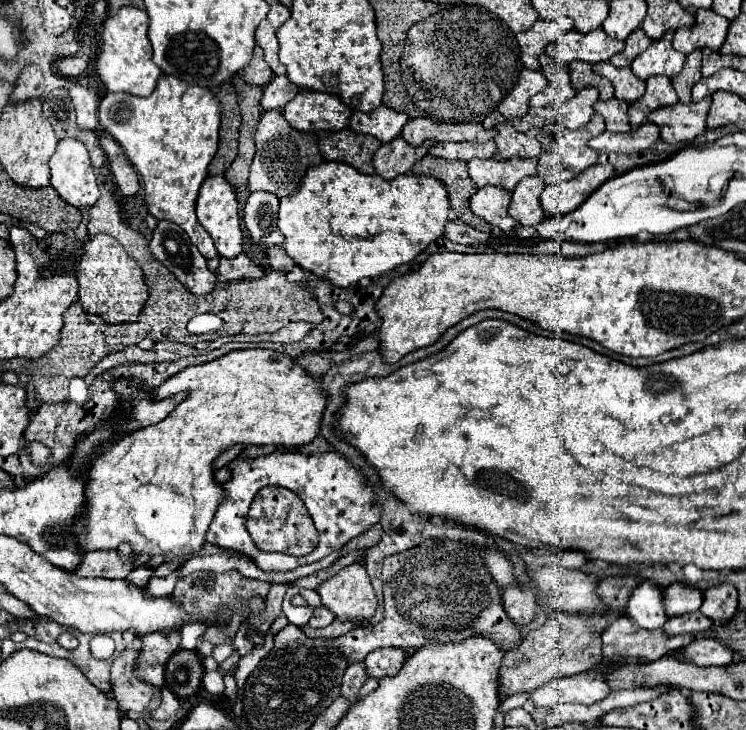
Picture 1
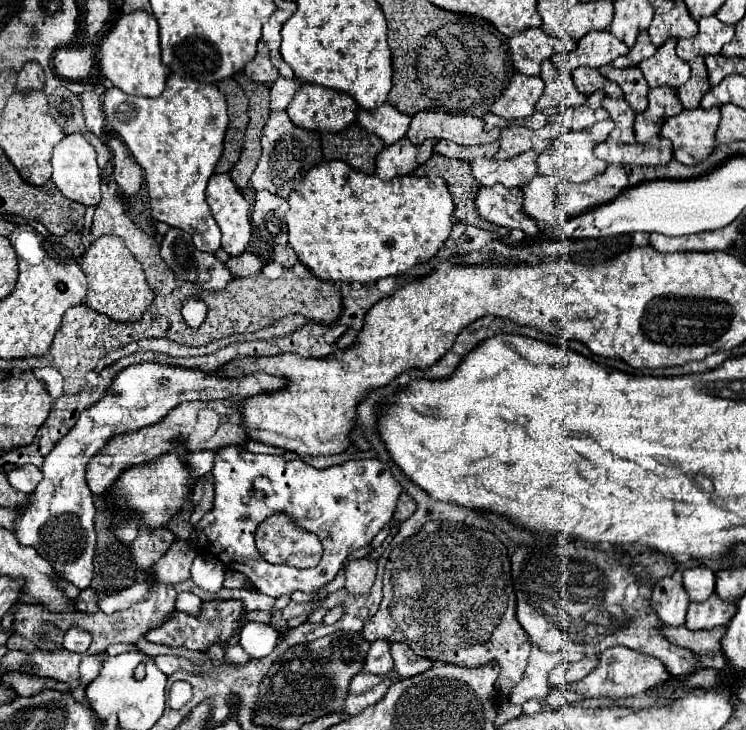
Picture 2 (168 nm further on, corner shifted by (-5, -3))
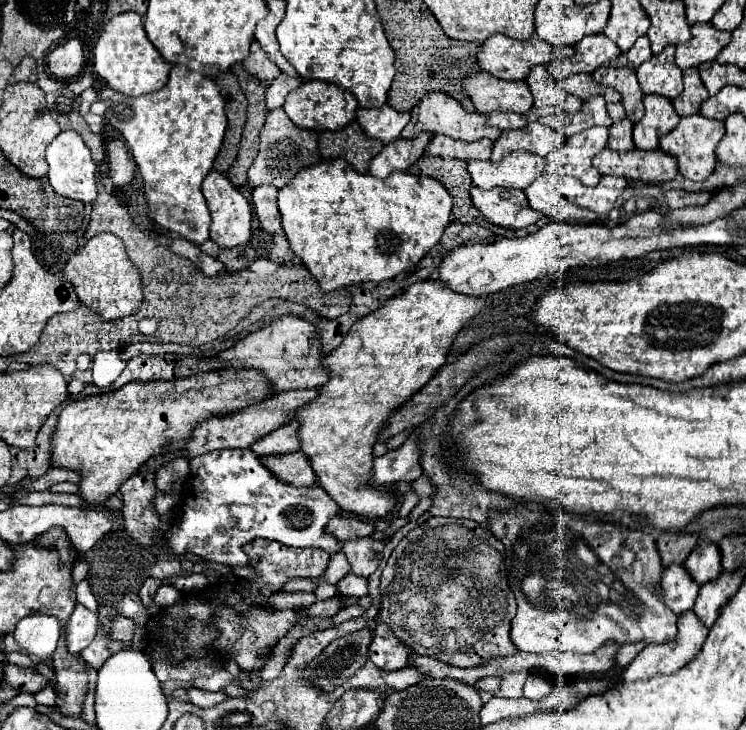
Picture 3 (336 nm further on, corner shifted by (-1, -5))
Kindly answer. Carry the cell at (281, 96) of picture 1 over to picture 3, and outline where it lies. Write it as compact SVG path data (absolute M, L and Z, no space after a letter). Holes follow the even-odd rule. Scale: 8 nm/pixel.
M281 74L279 78L275 78L267 88L267 108L273 110L283 106L287 94L299 86L301 86L301 78L291 78L287 74Z

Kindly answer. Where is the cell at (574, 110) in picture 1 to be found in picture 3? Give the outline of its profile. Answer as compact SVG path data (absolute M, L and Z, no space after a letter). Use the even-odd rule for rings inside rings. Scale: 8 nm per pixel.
M593 96L589 100L585 100L583 108L573 116L563 114L563 122L565 122L563 124L565 128L561 132L567 138L581 132L581 130L587 130L591 126L607 126L607 128L611 126L611 118L605 110L605 100L601 96Z

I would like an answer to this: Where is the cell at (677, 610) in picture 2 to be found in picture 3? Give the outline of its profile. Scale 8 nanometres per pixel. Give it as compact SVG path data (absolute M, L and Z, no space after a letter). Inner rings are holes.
M669 566L663 570L661 576L661 586L663 586L663 602L675 612L683 614L693 608L693 602L697 598L699 584L689 576L685 566Z

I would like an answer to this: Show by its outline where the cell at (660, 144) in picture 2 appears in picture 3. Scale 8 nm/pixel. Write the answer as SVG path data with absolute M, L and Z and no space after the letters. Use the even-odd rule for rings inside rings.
M609 148L601 150L593 158L593 166L605 176L621 176L629 182L643 184L667 184L677 176L677 162L663 150L633 150L633 152L613 152Z

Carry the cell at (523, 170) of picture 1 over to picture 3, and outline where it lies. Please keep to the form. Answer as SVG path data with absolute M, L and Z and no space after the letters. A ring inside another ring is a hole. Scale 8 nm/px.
M513 152L501 162L469 162L469 174L479 188L521 188L525 190L543 170L545 158L531 152Z

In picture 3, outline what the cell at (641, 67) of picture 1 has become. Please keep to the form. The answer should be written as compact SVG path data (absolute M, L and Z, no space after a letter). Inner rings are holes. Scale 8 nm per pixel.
M671 44L637 68L637 80L643 94L659 94L669 100L681 94L683 80L681 80L681 70L675 64L673 52L675 46Z

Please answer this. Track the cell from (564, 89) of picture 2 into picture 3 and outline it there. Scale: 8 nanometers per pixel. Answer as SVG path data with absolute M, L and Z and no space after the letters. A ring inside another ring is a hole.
M533 66L533 70L527 74L525 82L533 94L535 108L555 106L555 108L565 110L567 114L575 114L583 106L583 100L565 92L561 88L561 84L553 80L553 76L547 72L545 66Z

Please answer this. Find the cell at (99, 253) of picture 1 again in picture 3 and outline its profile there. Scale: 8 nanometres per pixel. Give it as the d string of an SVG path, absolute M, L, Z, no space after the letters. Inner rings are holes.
M101 232L93 236L83 248L79 248L63 268L63 278L75 286L79 302L93 308L103 320L119 320L133 314L141 300L141 278L135 264L129 260L123 242L111 234Z

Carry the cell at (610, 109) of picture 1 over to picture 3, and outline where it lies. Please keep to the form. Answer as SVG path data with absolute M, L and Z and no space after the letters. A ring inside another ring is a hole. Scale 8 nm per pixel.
M621 102L607 104L607 112L609 112L611 120L613 120L613 126L609 128L609 148L619 150L619 152L635 150L633 136L631 136L633 122L627 118L627 114L623 110L623 104Z

